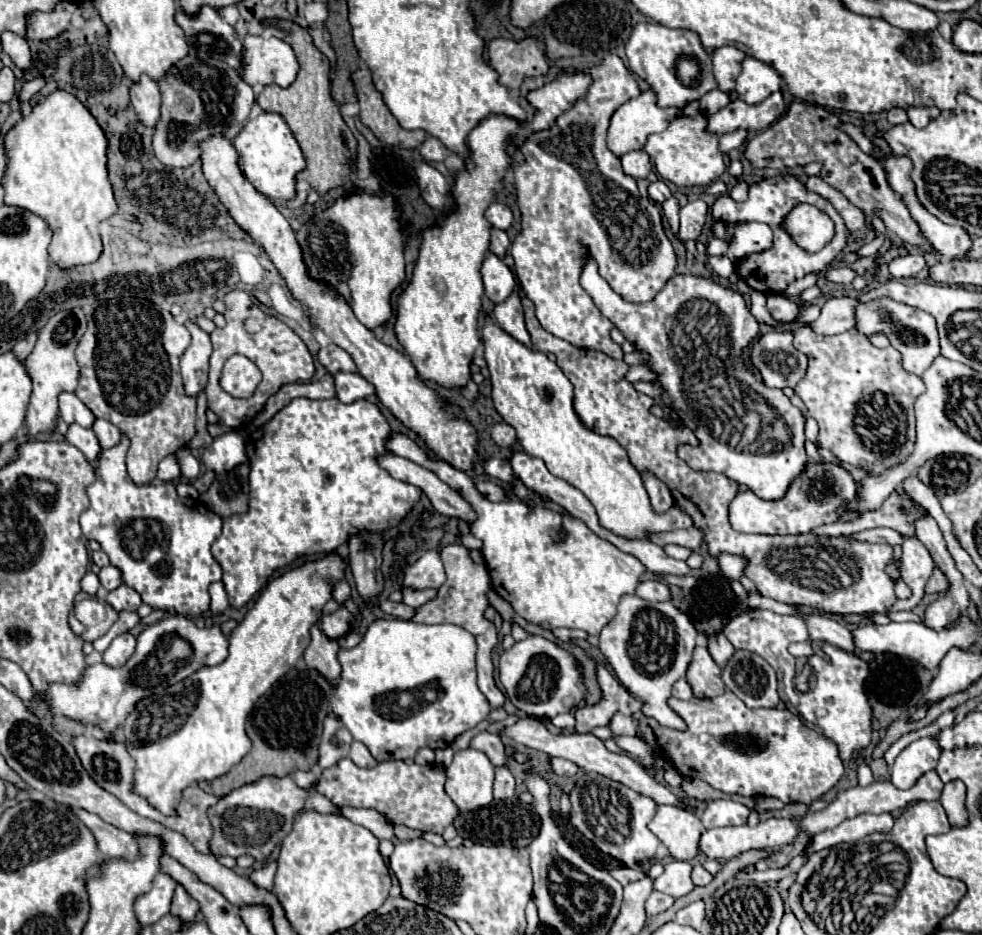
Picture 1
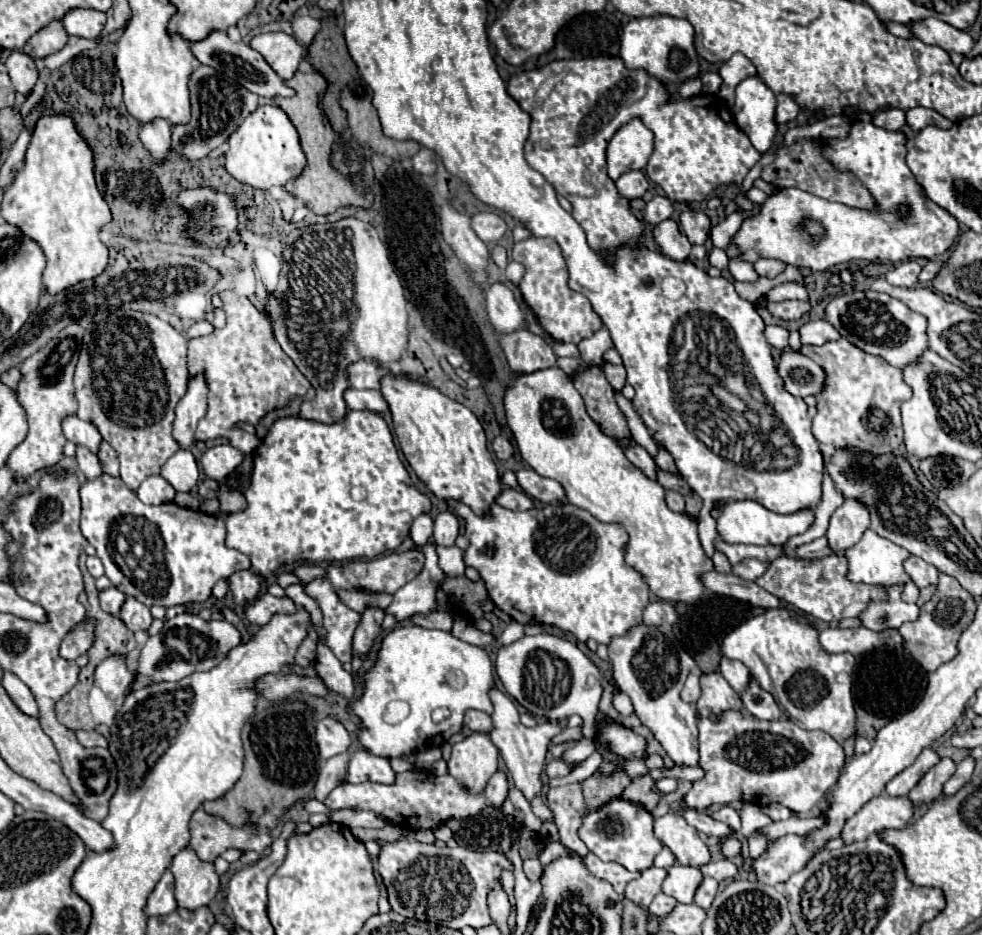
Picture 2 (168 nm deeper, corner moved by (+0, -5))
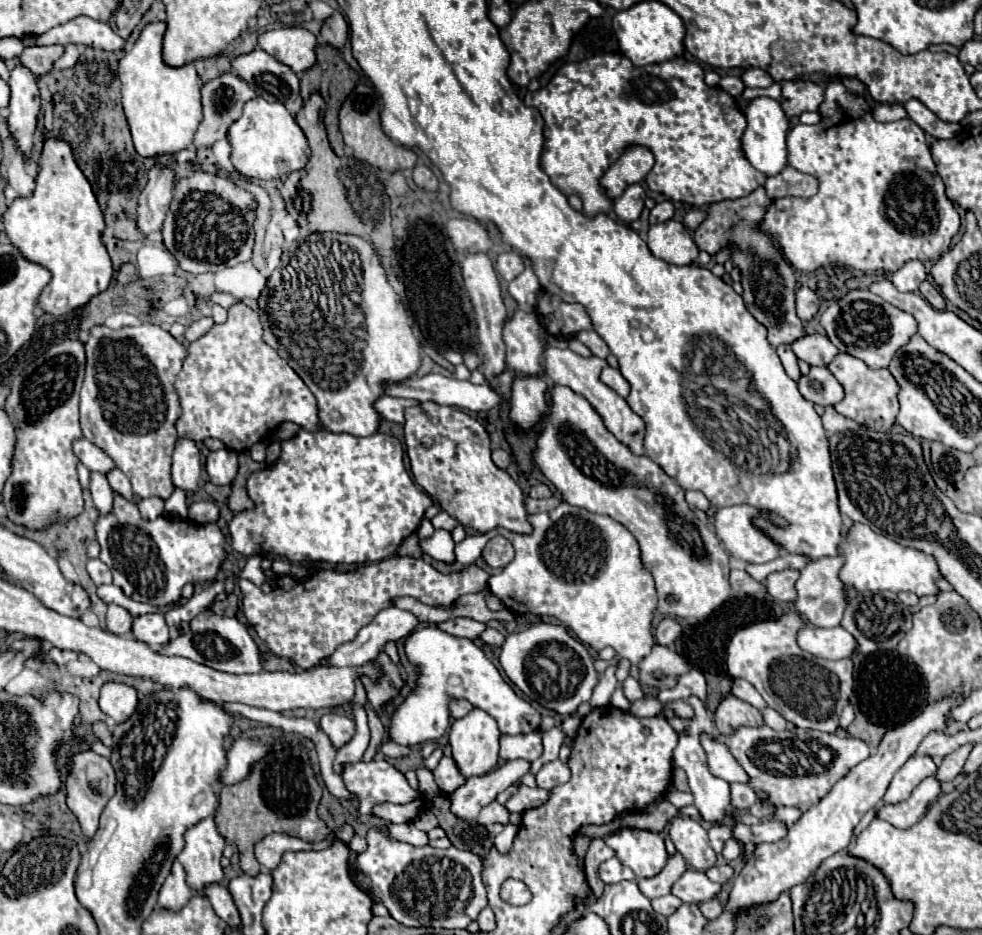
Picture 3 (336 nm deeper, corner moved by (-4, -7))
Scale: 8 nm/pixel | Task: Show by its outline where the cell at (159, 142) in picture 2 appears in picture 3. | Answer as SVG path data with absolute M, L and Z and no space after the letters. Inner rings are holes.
M156 164L148 174L148 184L138 196L138 230L148 236L162 228L164 216L172 200L174 174L168 166Z

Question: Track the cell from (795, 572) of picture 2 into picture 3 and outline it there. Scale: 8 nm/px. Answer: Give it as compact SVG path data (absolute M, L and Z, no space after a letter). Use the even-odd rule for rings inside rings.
M780 570L768 576L766 590L780 602L794 602L796 580L798 580L798 570Z

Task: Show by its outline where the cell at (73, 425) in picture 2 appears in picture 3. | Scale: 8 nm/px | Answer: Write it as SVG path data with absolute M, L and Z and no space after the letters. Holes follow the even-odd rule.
M82 438L74 442L74 454L78 456L78 460L90 470L90 472L100 472L100 474L108 474L114 470L114 462L94 444L90 444L90 440Z

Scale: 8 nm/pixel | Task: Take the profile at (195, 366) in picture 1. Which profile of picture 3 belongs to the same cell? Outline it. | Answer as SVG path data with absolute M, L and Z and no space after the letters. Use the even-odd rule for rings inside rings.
M178 440L172 458L172 482L186 494L198 492L200 452L192 440Z

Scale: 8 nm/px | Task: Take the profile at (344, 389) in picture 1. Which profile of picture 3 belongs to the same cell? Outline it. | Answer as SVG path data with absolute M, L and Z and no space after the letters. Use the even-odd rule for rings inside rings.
M382 396L380 400L374 402L376 410L384 420L404 424L404 410L408 406L416 406L418 400L404 400L404 398L394 398L394 396Z

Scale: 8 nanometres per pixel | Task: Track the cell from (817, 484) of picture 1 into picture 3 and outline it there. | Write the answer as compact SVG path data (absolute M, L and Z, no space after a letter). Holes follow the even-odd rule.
M746 504L720 508L714 516L714 530L730 556L752 564L766 564L780 554L780 548L754 528L752 518L754 508Z

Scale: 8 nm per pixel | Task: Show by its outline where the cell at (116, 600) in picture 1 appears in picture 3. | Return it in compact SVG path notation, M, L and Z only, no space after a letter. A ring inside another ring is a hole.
M144 614L144 616L138 616L134 618L134 626L132 626L132 634L150 644L150 646L164 646L172 640L172 634L170 634L170 628L164 620L162 614Z

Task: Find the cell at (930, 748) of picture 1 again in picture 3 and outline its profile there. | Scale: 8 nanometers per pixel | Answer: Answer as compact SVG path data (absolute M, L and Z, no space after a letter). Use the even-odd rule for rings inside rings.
M912 756L894 776L888 792L884 794L884 804L900 804L904 802L912 790L926 778L936 774L936 764L930 756Z

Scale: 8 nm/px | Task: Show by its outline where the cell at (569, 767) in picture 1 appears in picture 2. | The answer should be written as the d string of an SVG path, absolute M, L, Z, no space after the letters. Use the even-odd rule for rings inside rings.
M552 760L548 766L546 766L546 774L548 778L558 778L558 776L566 776L570 770L568 766L562 762L562 760Z

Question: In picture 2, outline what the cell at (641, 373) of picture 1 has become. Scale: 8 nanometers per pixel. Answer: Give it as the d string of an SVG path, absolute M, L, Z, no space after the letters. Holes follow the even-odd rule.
M602 364L602 368L604 368L604 374L606 374L608 382L612 384L614 392L616 392L616 402L618 402L618 406L620 406L620 408L624 408L624 396L620 394L620 392L622 392L622 388L624 388L624 384L626 384L626 370L624 370L624 366Z

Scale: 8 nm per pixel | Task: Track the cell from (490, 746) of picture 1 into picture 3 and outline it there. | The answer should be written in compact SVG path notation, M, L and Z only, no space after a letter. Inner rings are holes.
M492 802L492 804L488 804L486 808L482 808L482 812L478 814L478 818L476 818L476 822L480 824L480 826L490 826L490 824L508 824L508 812L506 812L506 808L502 806L502 804L498 804L498 802Z

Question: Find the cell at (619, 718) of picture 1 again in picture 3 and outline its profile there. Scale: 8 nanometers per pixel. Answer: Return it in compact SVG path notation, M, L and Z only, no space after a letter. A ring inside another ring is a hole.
M628 676L628 678L626 678L626 682L624 682L624 694L626 694L626 698L628 698L630 702L644 698L644 692L642 692L640 684L638 684L632 676Z

